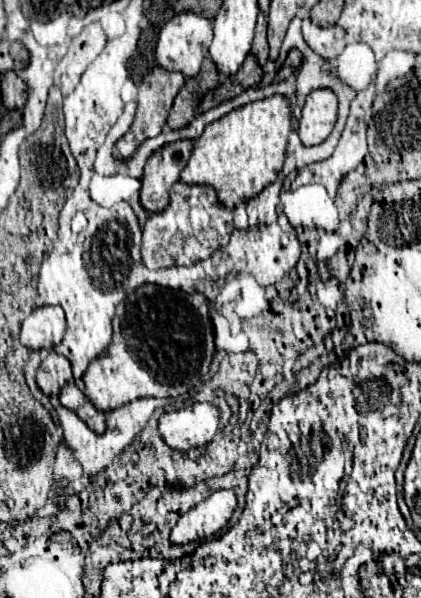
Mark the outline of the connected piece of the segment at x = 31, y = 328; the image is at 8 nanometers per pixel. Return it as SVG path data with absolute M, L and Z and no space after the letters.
M45 305L37 307L21 325L21 343L31 349L53 349L65 333L65 313L63 309Z

